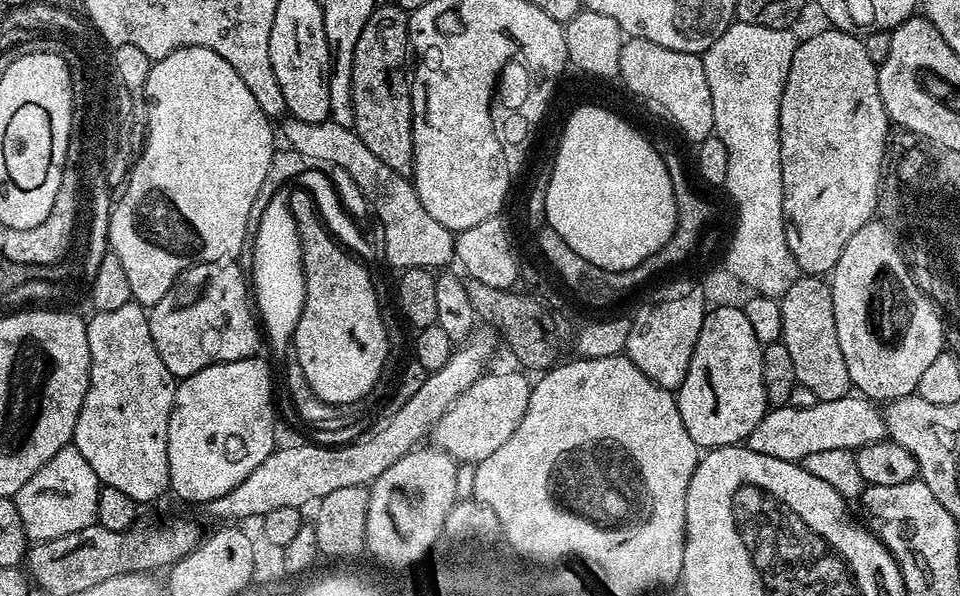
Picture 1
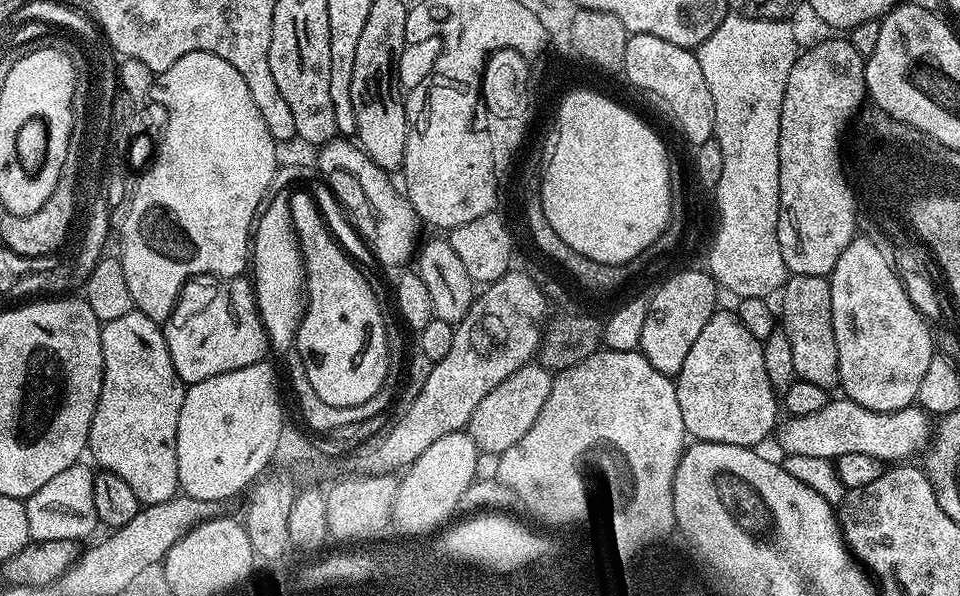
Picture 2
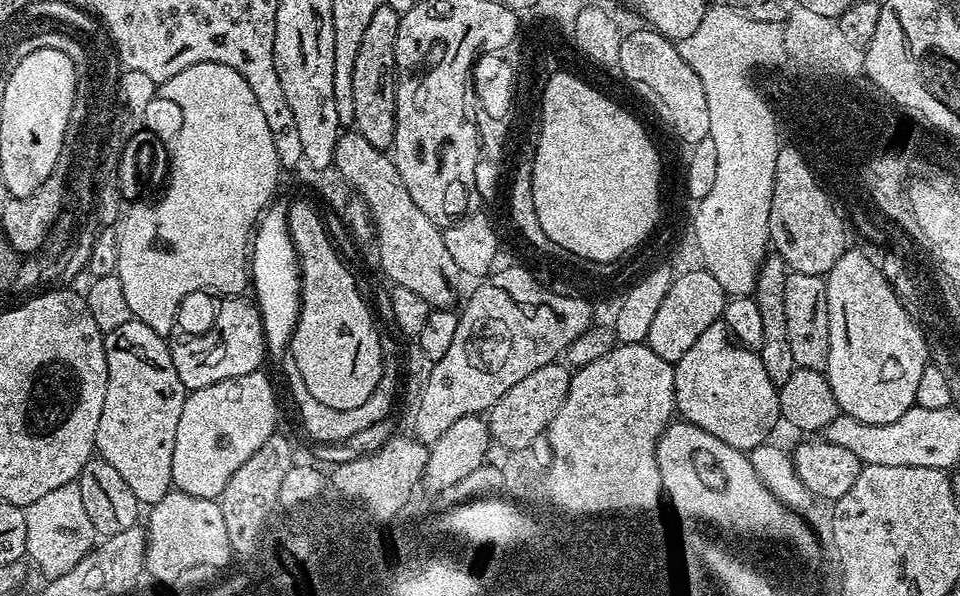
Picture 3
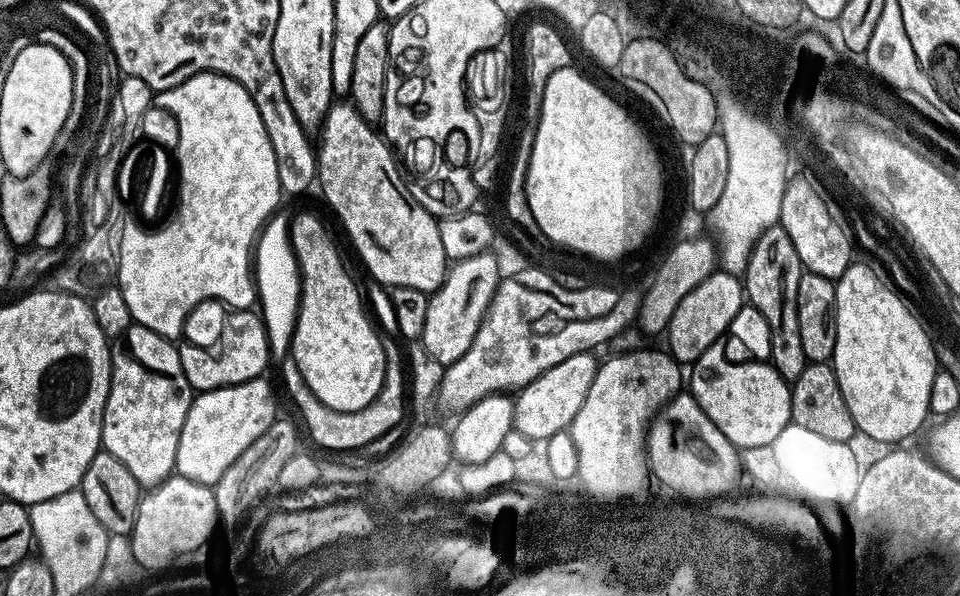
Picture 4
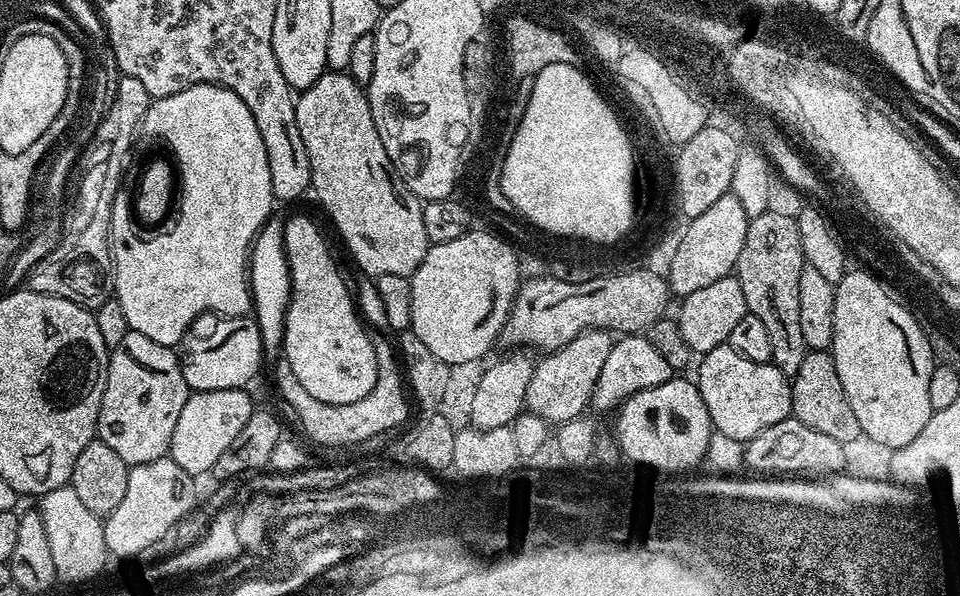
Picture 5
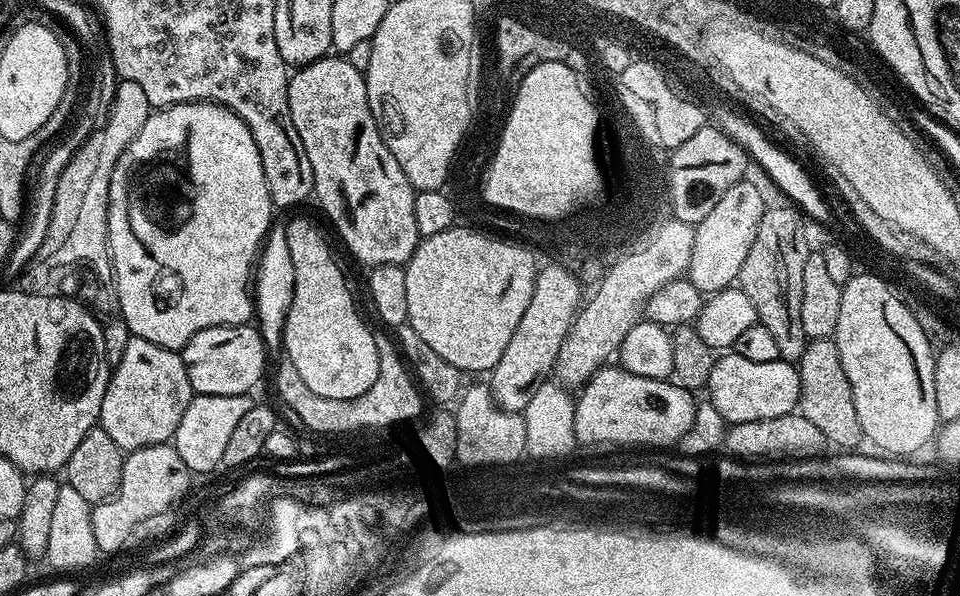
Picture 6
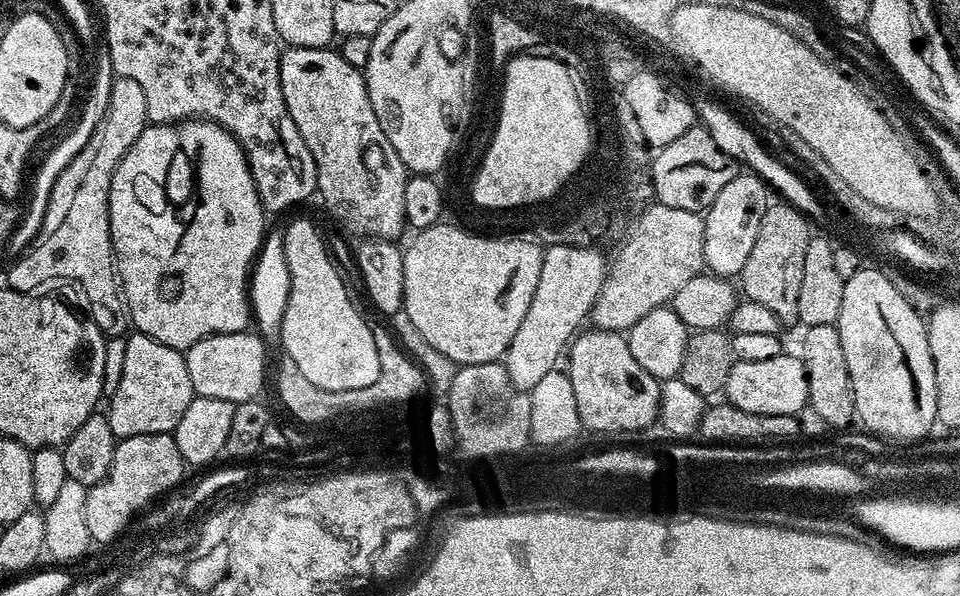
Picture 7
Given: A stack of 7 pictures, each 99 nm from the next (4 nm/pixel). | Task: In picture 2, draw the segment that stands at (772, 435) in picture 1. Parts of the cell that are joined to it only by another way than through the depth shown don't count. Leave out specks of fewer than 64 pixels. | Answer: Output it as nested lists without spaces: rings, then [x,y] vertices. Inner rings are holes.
[[[848,397],[831,399],[821,410],[812,414],[791,417],[779,425],[776,436],[784,452],[789,455],[812,456],[837,460],[846,454],[866,454],[890,464],[924,449],[932,438],[932,420],[924,409],[911,404],[896,412],[878,412],[858,406]]]

